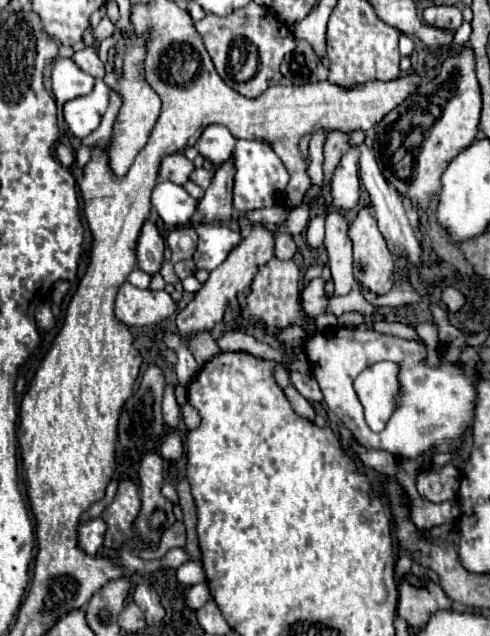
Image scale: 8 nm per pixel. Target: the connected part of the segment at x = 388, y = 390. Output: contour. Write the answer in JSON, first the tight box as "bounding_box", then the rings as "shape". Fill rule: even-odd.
{"bounding_box":[355,361,399,431],"shape":[[[379,361],[361,371],[355,379],[355,393],[365,409],[365,421],[371,431],[383,431],[391,411],[395,411],[395,395],[399,395],[399,365],[391,361]]]}

